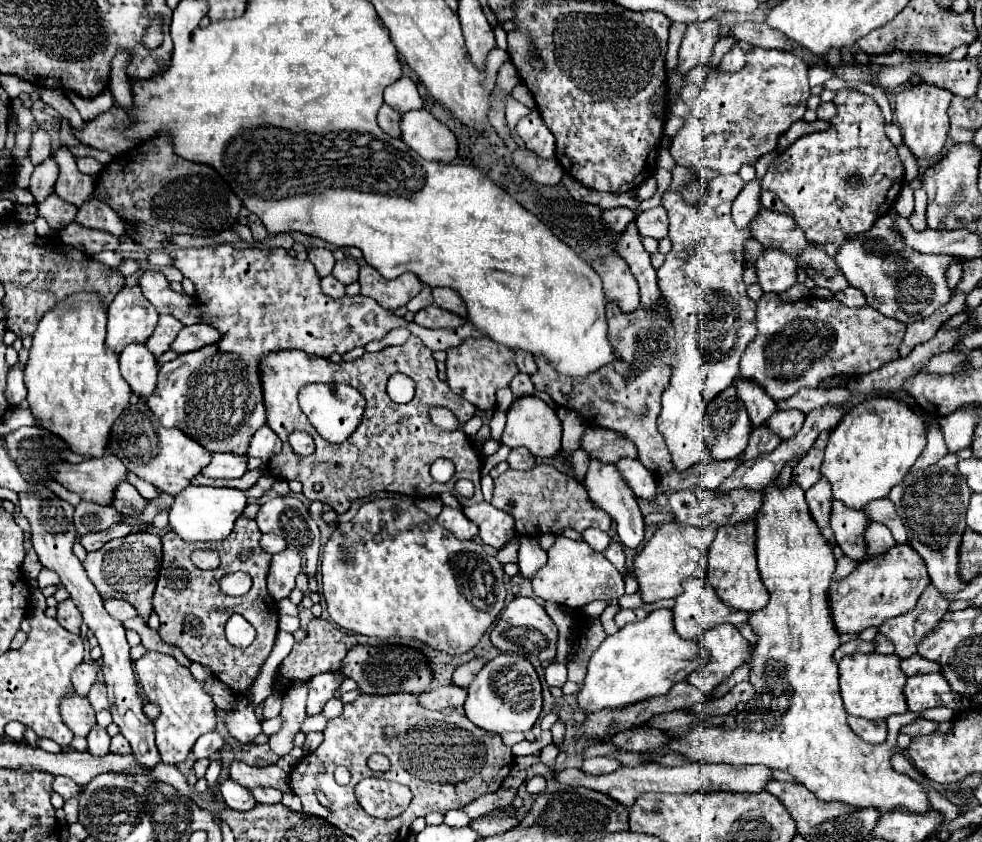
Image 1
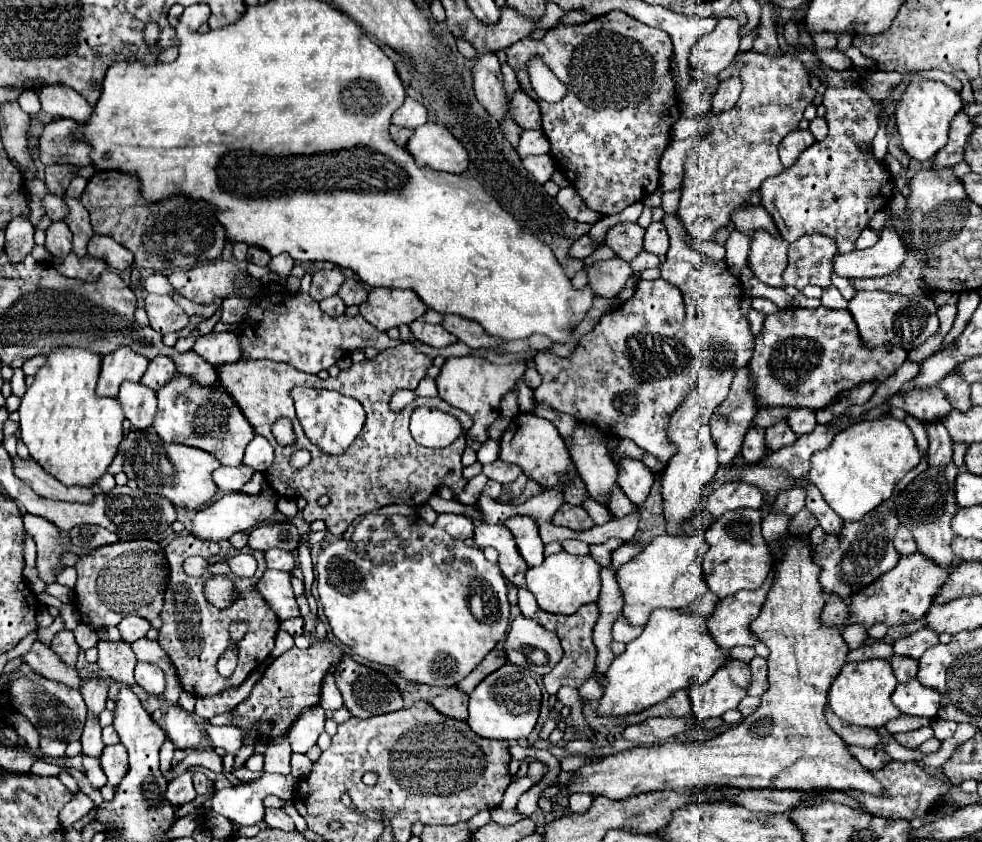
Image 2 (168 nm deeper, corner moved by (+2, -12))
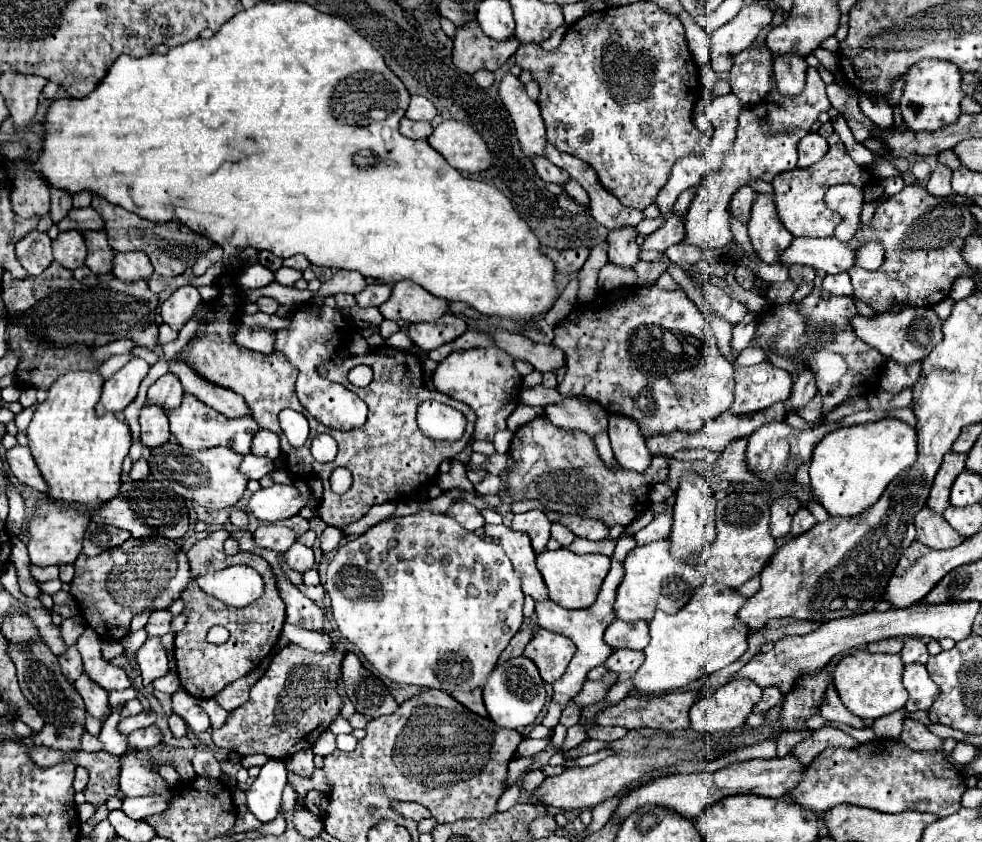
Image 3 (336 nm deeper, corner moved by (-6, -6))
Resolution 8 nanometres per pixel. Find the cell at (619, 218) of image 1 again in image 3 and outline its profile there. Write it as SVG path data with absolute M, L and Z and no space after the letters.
M544 248L544 254L548 254L556 262L556 270L562 274L574 274L578 272L586 258L588 258L588 248L568 248L568 250L554 250L554 248Z

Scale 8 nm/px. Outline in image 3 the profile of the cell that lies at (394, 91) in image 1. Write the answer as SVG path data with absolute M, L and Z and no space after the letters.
M412 96L410 106L406 110L406 118L410 120L432 120L436 116L436 108L424 96Z

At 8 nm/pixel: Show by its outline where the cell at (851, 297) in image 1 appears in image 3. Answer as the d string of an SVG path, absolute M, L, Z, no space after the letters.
M846 272L842 274L834 274L834 276L826 276L822 282L822 288L828 294L836 294L836 296L852 296L852 284L850 284L850 276Z

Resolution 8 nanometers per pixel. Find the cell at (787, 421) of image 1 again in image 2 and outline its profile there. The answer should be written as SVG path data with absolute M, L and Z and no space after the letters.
M794 408L790 414L790 426L798 436L804 436L808 432L812 432L812 428L816 426L816 412L810 408Z

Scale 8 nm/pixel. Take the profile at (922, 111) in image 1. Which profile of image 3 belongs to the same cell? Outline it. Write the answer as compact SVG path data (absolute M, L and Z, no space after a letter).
M924 58L906 72L906 86L900 100L904 124L914 132L934 132L942 126L950 126L960 116L960 100L964 96L966 94L962 90L962 74L954 64Z

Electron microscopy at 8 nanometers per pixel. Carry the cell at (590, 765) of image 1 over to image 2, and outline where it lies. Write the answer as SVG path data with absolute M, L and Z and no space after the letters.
M574 794L570 798L572 812L586 812L590 808L590 804L592 804L592 796L588 796L588 794Z

